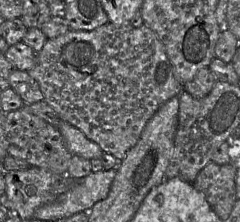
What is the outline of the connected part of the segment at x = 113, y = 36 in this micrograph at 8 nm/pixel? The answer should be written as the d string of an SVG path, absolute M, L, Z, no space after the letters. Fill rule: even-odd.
M109 21L107 24L94 30L70 29L62 36L47 39L43 48L37 53L36 64L33 69L30 70L30 75L38 82L44 95L44 100L59 114L63 121L81 130L88 139L97 143L105 153L111 154L119 160L122 160L138 142L147 122L156 111L169 99L178 96L183 90L183 83L176 77L163 43L158 38L157 34L145 24L139 27L135 27L132 24L118 26Z

